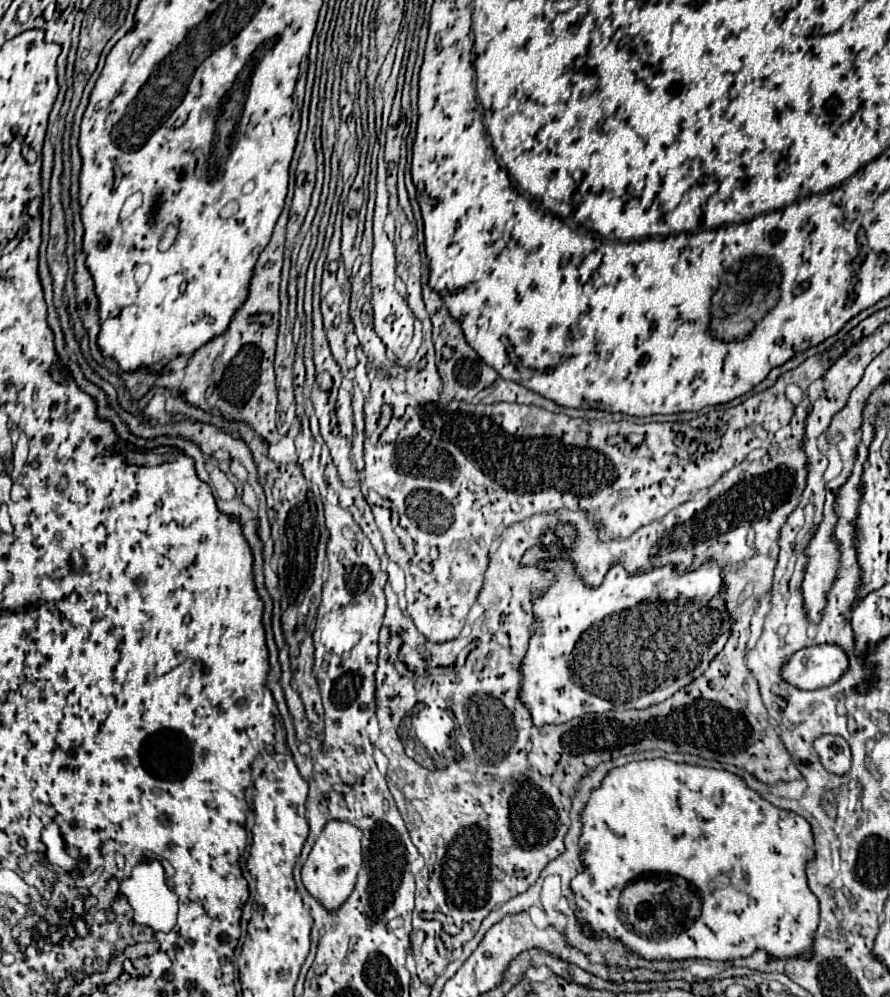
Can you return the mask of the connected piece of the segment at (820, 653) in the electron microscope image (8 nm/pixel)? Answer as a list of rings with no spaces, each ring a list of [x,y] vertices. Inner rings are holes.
[[[838,645],[804,647],[782,665],[782,681],[798,689],[820,689],[836,683],[848,669],[848,659]]]

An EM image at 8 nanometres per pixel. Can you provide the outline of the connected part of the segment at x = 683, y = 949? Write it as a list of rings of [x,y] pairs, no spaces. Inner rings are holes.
[[[668,759],[638,761],[638,763],[628,763],[624,767],[612,769],[612,773],[602,781],[600,789],[592,791],[592,797],[590,797],[590,801],[588,801],[584,813],[582,813],[580,847],[584,851],[582,857],[584,857],[584,863],[586,863],[586,871],[578,873],[570,883],[570,887],[574,891],[578,919],[584,921],[594,931],[604,931],[610,937],[620,937],[624,941],[624,945],[630,947],[640,957],[646,957],[646,959],[706,957],[706,959],[716,959],[716,961],[730,961],[730,959],[738,959],[738,957],[748,957],[756,949],[764,949],[772,957],[796,957],[796,955],[808,953],[810,947],[812,947],[812,931],[816,931],[816,927],[818,927],[818,899],[808,889],[806,875],[804,875],[804,863],[814,857],[810,825],[800,815],[796,815],[792,811],[778,809],[778,807],[770,805],[768,801],[760,799],[758,793],[748,789],[736,775],[732,775],[728,771],[716,771],[716,769],[706,769],[706,767],[672,763]],[[640,873],[670,873],[670,875],[678,875],[678,877],[684,877],[686,881],[694,883],[700,889],[700,893],[702,893],[702,909],[700,909],[700,915],[694,919],[694,923],[688,929],[684,929],[682,933],[678,933],[678,935],[674,935],[670,939],[662,939],[662,941],[652,941],[648,937],[640,937],[640,935],[628,931],[628,927],[618,917],[618,899],[620,899],[622,889],[628,883],[632,883],[636,877],[640,877]]]

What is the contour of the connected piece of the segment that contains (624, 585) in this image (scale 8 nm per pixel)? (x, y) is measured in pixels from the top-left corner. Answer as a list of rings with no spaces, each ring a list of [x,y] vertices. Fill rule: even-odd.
[[[558,559],[558,561],[552,561],[552,563],[546,563],[542,565],[546,569],[554,569],[556,573],[556,581],[554,585],[548,589],[546,595],[540,595],[536,597],[534,601],[534,615],[536,615],[536,625],[532,627],[532,637],[530,637],[530,647],[528,647],[528,653],[522,661],[522,675],[524,675],[524,685],[522,685],[522,701],[526,703],[526,707],[530,709],[530,715],[534,719],[534,723],[540,727],[540,725],[546,725],[546,723],[566,723],[574,717],[582,717],[586,713],[604,713],[604,711],[624,711],[624,709],[644,709],[644,707],[650,707],[654,703],[660,703],[664,699],[668,699],[670,695],[674,695],[678,689],[686,687],[692,679],[696,679],[698,675],[702,675],[702,671],[708,667],[708,663],[714,659],[714,655],[724,647],[726,639],[728,639],[728,633],[730,633],[730,617],[724,609],[724,601],[718,597],[718,591],[720,591],[720,569],[714,561],[708,561],[704,563],[698,571],[694,573],[674,573],[670,565],[666,567],[660,567],[660,569],[654,569],[650,573],[644,573],[644,575],[636,575],[636,577],[630,577],[624,567],[616,565],[608,571],[604,583],[596,589],[592,587],[584,587],[584,583],[576,577],[576,573],[572,571],[572,565],[564,559]]]

